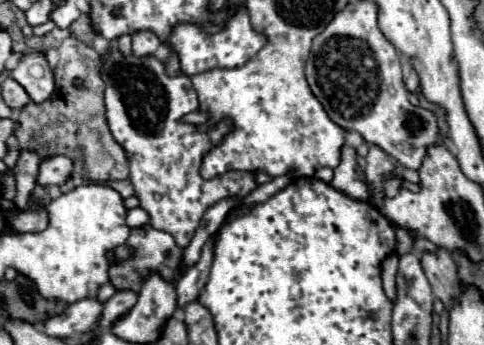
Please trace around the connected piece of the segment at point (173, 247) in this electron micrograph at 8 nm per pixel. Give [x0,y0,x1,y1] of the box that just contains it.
[107,226,183,290]

